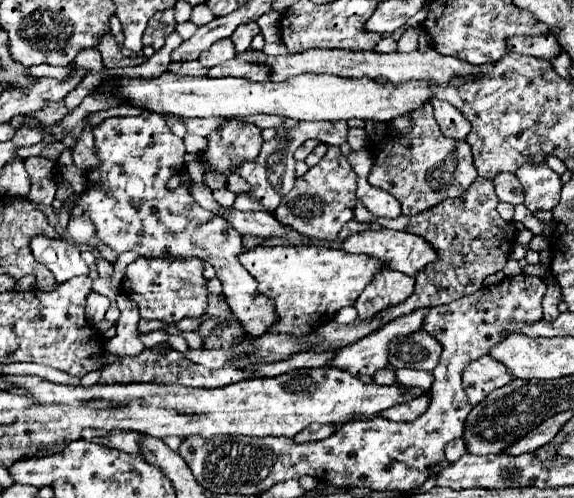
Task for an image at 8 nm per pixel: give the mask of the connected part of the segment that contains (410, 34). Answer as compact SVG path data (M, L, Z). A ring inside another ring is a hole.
M406 28L398 40L398 52L412 52L418 48L418 32L414 28Z

